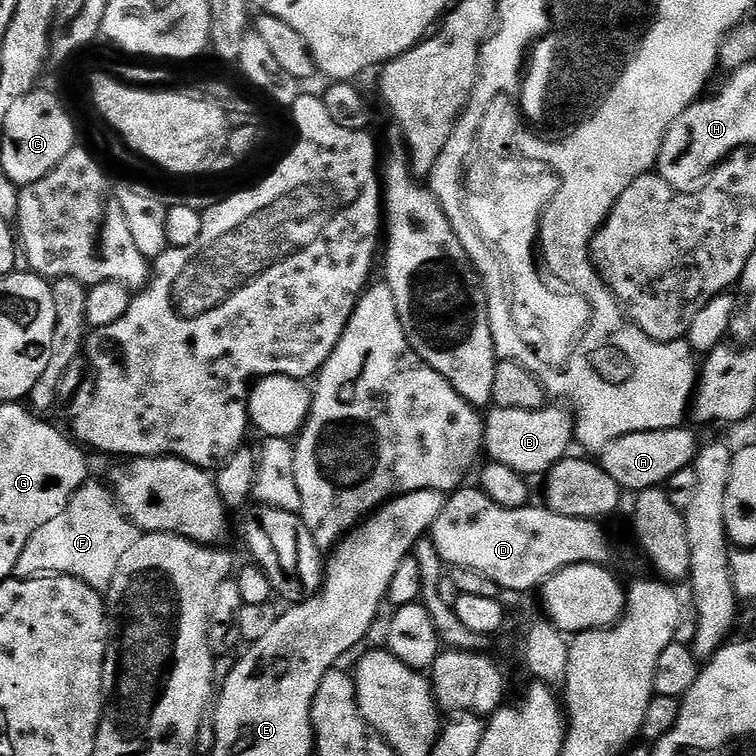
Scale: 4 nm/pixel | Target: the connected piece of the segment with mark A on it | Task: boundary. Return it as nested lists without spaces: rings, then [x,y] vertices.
[[[688,426],[635,432],[607,444],[598,463],[606,470],[606,474],[610,474],[610,478],[614,478],[614,482],[618,482],[622,490],[628,491],[629,488],[632,494],[639,494],[647,488],[667,485],[668,480],[678,474],[678,470],[693,467],[701,447],[701,441],[696,441],[695,434]]]

